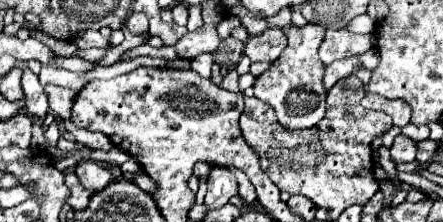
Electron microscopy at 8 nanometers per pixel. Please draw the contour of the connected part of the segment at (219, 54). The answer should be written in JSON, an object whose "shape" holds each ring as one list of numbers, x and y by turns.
{"shape":[[226,37,226,39,222,39,220,47,212,53,214,61,222,67,234,67,234,65,238,65,238,61,242,57,242,47,244,47,242,41,238,41,234,37]]}

